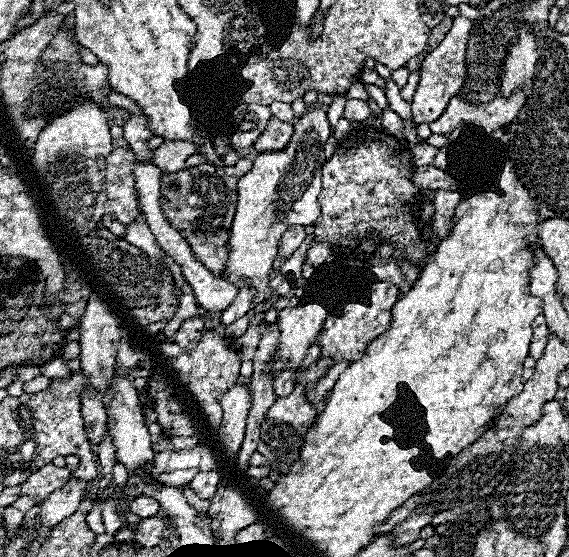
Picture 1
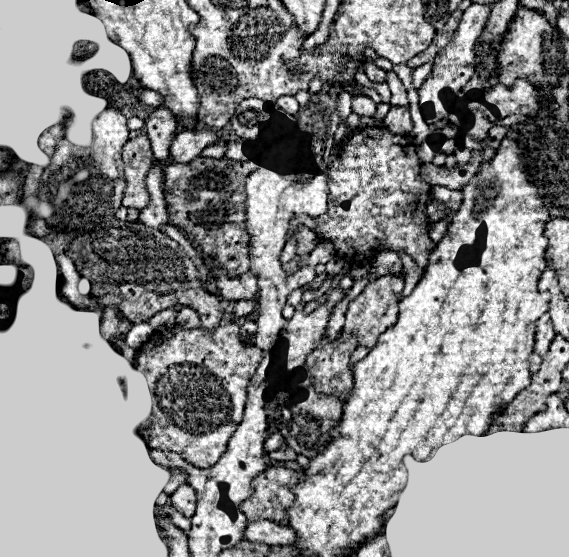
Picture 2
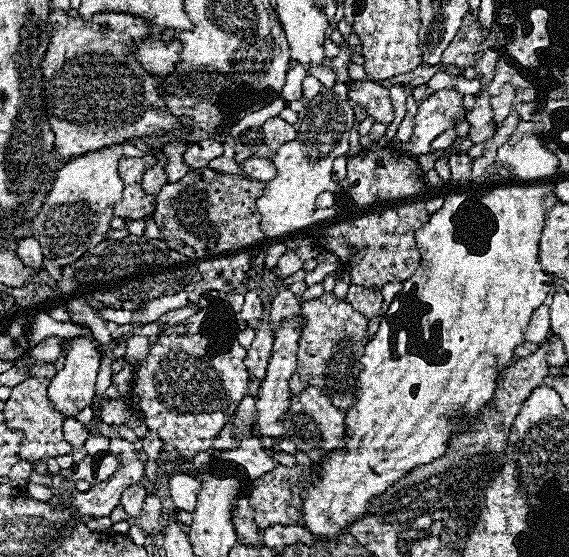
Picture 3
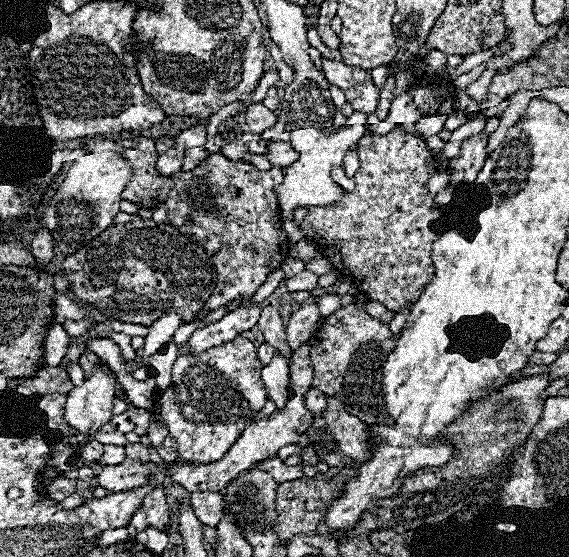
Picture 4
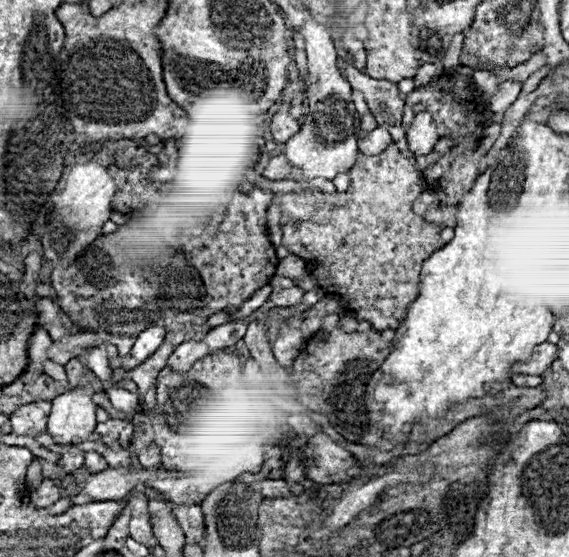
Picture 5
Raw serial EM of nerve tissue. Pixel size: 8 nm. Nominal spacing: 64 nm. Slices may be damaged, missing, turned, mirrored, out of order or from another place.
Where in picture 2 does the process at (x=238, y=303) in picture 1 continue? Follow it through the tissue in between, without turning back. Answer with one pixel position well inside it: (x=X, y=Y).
(x=243, y=308)

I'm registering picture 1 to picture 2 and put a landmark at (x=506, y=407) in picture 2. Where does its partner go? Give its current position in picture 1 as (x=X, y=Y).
(x=497, y=413)

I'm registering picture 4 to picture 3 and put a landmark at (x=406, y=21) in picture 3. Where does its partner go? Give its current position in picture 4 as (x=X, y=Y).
(x=387, y=10)

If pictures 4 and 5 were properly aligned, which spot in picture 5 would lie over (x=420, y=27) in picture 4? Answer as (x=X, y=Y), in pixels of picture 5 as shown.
(x=448, y=42)

